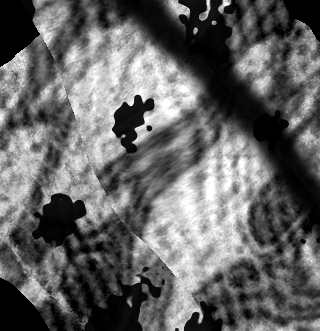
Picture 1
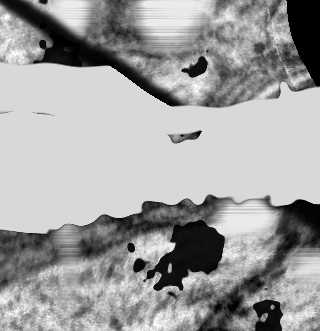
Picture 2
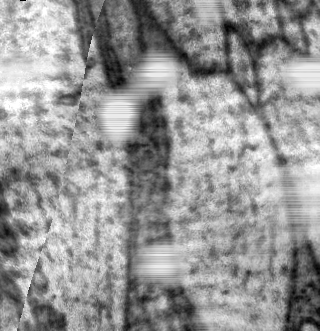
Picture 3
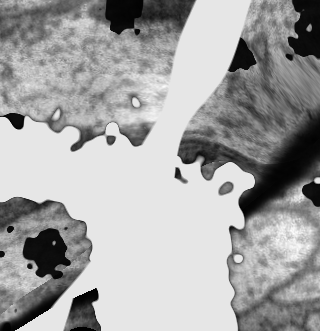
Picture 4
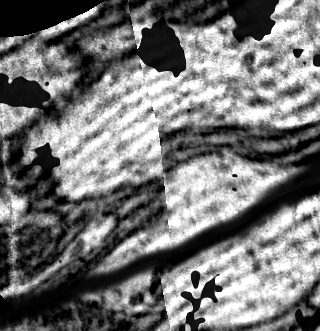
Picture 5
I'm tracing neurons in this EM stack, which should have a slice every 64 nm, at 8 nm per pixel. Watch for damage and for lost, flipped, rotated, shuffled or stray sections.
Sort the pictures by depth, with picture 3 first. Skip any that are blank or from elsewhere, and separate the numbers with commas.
3, 4, 5, 1, 2

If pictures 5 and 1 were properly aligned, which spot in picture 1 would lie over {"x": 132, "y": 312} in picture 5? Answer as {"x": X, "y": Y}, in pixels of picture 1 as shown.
{"x": 252, "y": 269}

